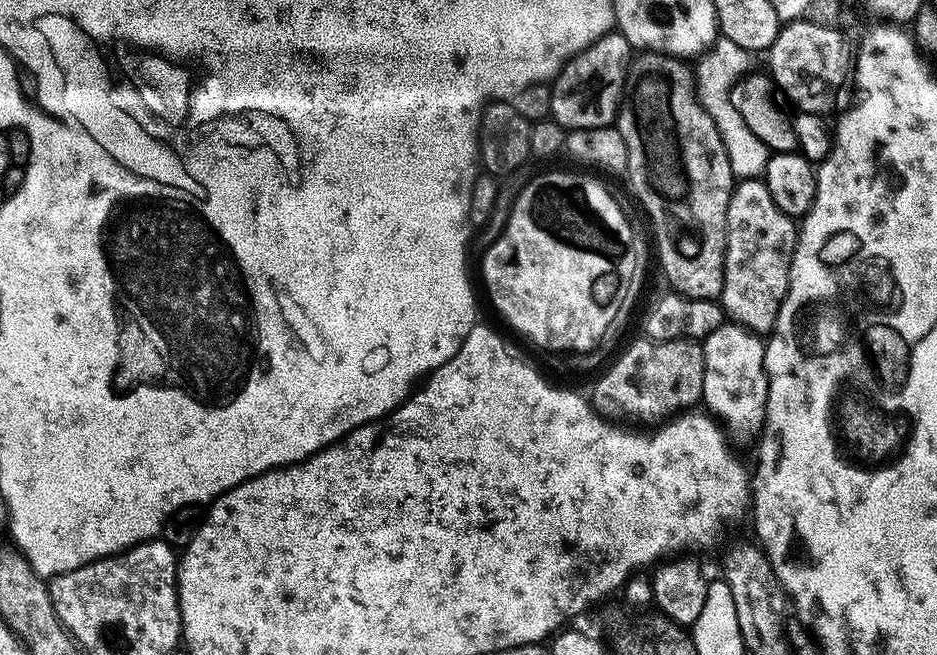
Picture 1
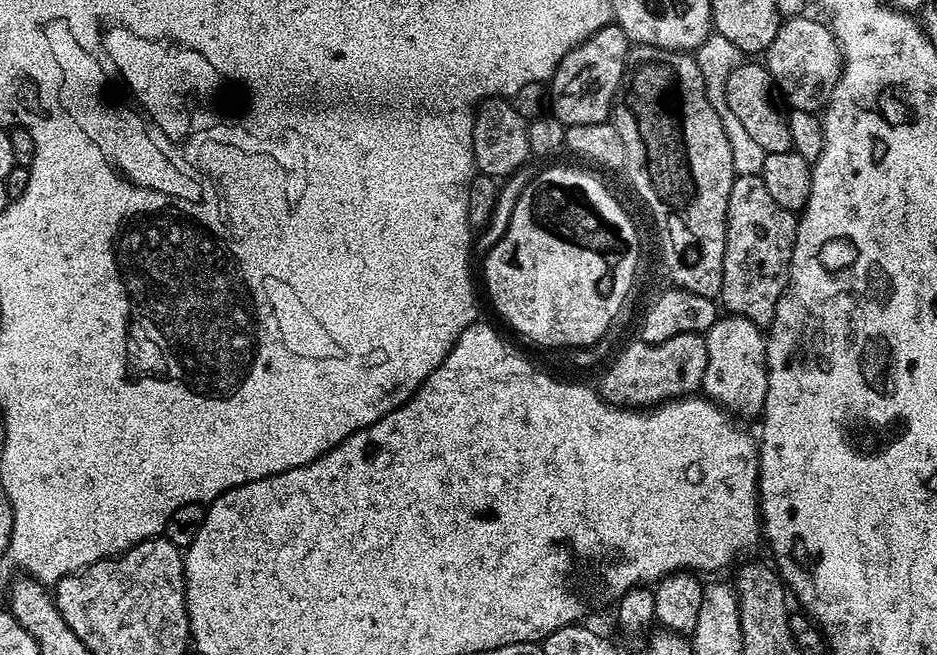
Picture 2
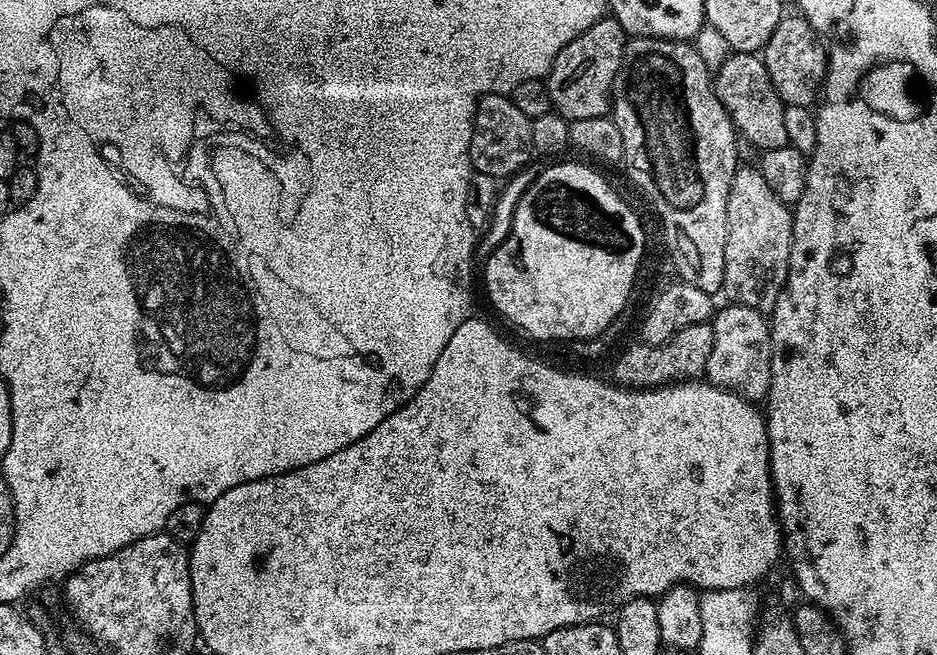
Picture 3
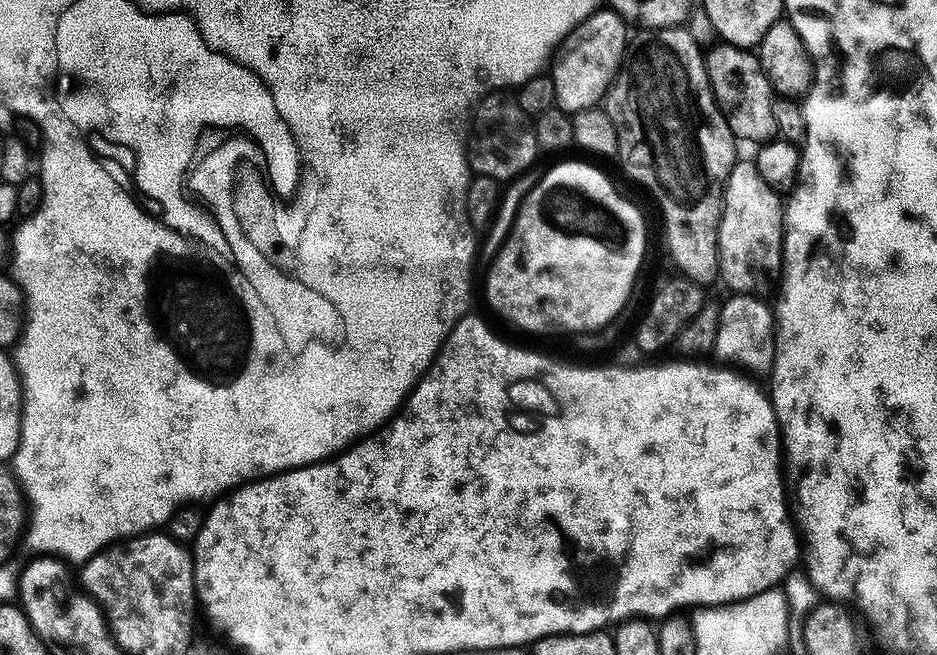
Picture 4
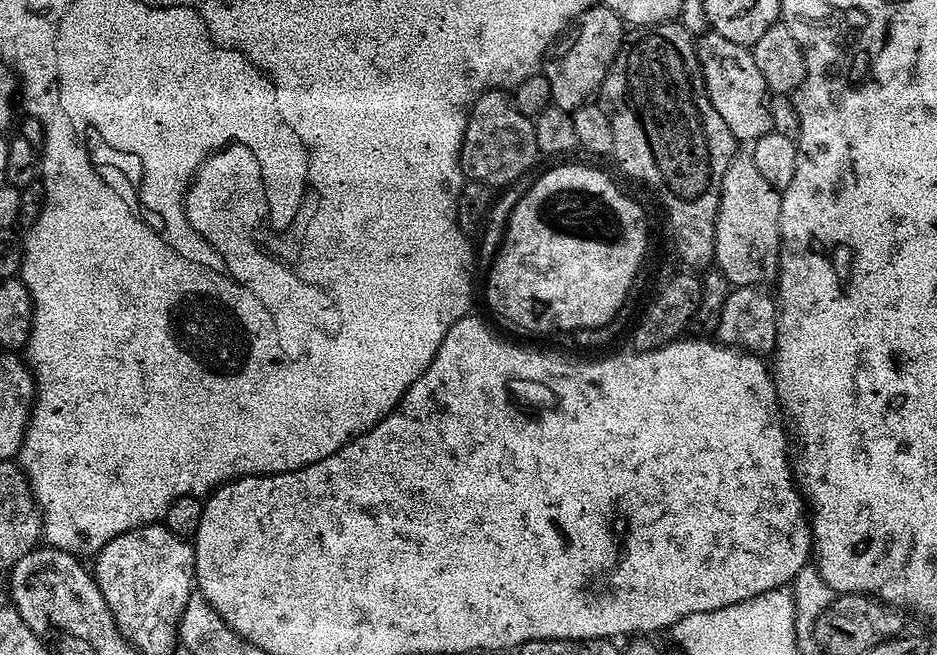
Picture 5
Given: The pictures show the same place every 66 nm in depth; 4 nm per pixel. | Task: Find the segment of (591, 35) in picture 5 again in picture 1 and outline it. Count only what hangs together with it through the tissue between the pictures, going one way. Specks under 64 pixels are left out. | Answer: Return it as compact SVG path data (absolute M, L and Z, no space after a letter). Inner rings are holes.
M619 30L598 38L586 50L573 56L555 77L552 89L551 119L565 130L577 128L607 128L617 119L620 102L624 99L624 83L634 60L634 49Z

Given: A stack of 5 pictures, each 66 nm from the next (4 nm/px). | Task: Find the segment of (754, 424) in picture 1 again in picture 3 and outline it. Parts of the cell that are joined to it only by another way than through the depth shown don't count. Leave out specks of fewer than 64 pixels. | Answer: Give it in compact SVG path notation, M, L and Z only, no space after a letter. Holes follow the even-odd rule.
M725 303L725 308L713 315L714 350L706 362L704 376L707 383L727 388L746 400L760 402L767 397L772 385L772 329L765 313L748 306Z

